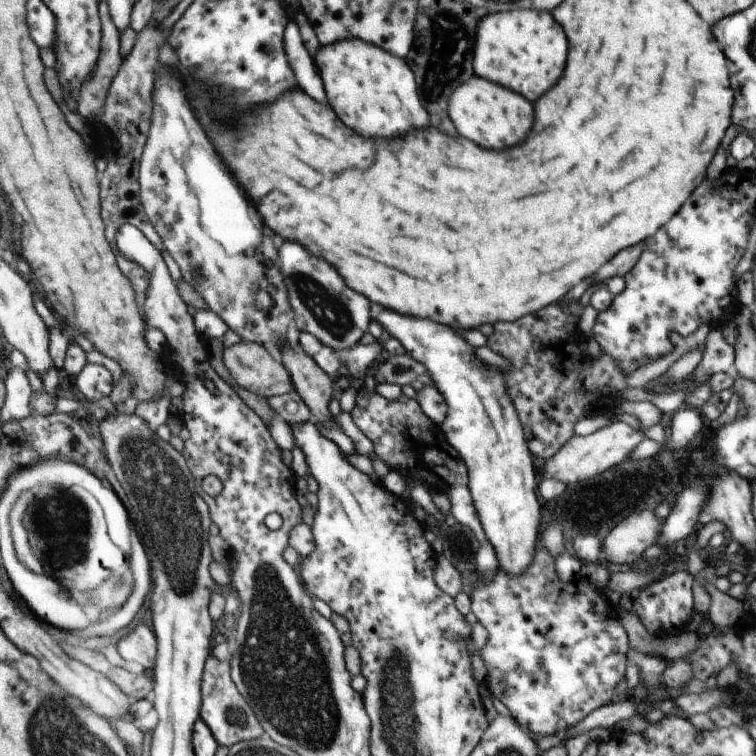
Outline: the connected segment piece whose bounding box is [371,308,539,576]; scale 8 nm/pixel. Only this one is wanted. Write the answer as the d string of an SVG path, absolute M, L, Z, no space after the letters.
M379 310L371 316L381 328L399 340L399 344L405 348L405 354L409 354L415 362L419 362L429 378L433 380L435 388L439 390L447 412L440 427L449 443L462 457L469 475L470 497L473 499L474 509L478 513L479 524L483 529L485 538L491 544L495 553L499 570L511 576L523 574L527 566L531 566L535 556L535 536L539 526L539 504L535 498L535 470L531 456L527 452L526 440L523 440L521 424L517 420L515 408L511 404L511 398L505 392L503 376L493 366L485 366L475 358L475 350L451 328L431 322L431 320L417 320L411 316L401 316L391 310Z

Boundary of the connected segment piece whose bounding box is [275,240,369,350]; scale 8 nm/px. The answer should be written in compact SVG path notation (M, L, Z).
M283 240L275 250L279 254L279 270L287 284L287 302L293 310L293 329L311 334L330 350L345 350L357 345L369 324L367 298L349 290L333 266L311 256L299 242Z

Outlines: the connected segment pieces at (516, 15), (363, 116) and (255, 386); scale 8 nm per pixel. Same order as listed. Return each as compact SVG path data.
M517 9L487 13L475 26L471 66L475 76L489 82L507 86L517 94L523 94L529 102L535 102L545 94L559 78L565 68L567 42L563 30L547 12Z
M359 38L319 45L313 55L327 104L343 118L345 126L351 126L363 138L399 138L409 130L419 130L429 124L427 112L417 98L413 74L401 58Z
M241 339L224 348L223 362L231 378L256 395L268 399L291 390L285 368L260 344Z

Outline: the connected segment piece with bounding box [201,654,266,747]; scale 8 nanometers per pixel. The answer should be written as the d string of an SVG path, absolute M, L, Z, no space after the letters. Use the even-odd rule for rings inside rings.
M212 654L207 660L205 674L203 674L201 717L205 720L205 724L211 728L217 742L227 747L259 738L266 732L265 728L261 726L261 722L259 722L255 710L251 708L250 702L247 702L247 698L243 698L238 686L235 686L231 662L218 660Z

